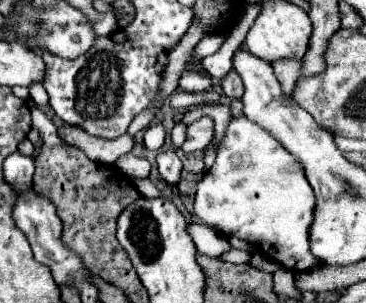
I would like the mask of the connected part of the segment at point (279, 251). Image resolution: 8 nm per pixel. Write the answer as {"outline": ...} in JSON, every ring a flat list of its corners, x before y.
{"outline":[[246,116,232,118,224,136,224,142,218,150,214,166,204,174,196,190,194,214,208,226,214,226,224,236,236,236,252,244,254,250,264,252,274,262,282,264,290,272,304,272,316,266,316,258,308,248,308,228,312,222,314,192,306,182,302,166,290,156,268,132,258,124,252,124]]}

